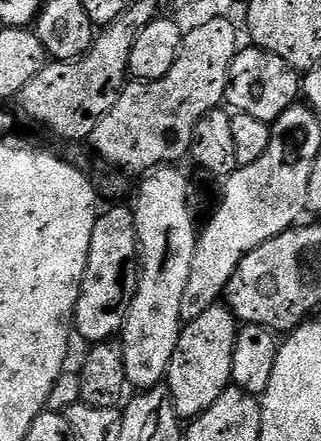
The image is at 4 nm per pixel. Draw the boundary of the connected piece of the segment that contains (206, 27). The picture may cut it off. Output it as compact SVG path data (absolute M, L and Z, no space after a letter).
M212 17L201 25L190 28L184 34L184 42L180 48L178 59L166 75L157 81L133 80L124 86L118 95L114 107L102 115L102 119L92 128L90 144L92 149L105 161L105 166L115 167L129 174L147 174L149 171L167 166L175 157L189 156L194 127L198 127L198 119L206 115L211 109L219 109L225 104L228 96L228 76L230 63L236 57L236 29L224 17Z

